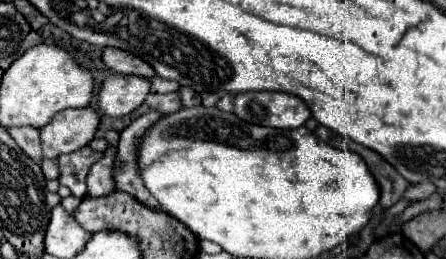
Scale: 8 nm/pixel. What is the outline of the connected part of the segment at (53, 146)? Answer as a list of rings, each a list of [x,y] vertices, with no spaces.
[[[91,107],[59,111],[41,127],[41,149],[45,157],[59,157],[85,147],[97,131],[99,115]]]

